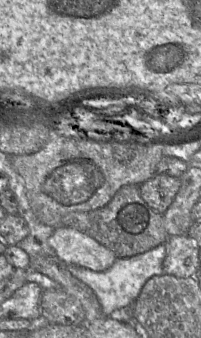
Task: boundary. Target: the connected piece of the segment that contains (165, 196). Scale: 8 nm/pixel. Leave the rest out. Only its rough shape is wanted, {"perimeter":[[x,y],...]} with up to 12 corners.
{"perimeter":[[155,174],[139,185],[153,210],[165,213],[179,177]]}

